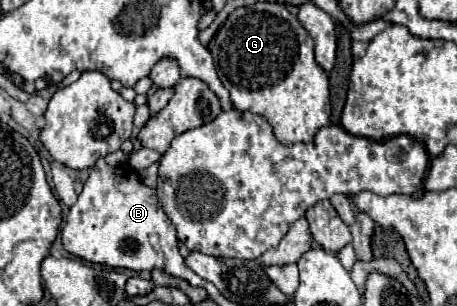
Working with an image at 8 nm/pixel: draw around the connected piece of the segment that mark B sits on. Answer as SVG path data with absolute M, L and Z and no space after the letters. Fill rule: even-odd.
M98 159L90 169L78 201L70 207L62 227L62 243L68 253L90 263L132 269L160 269L174 277L184 277L184 257L178 251L176 229L162 211L156 189L142 183L130 165L110 167Z

